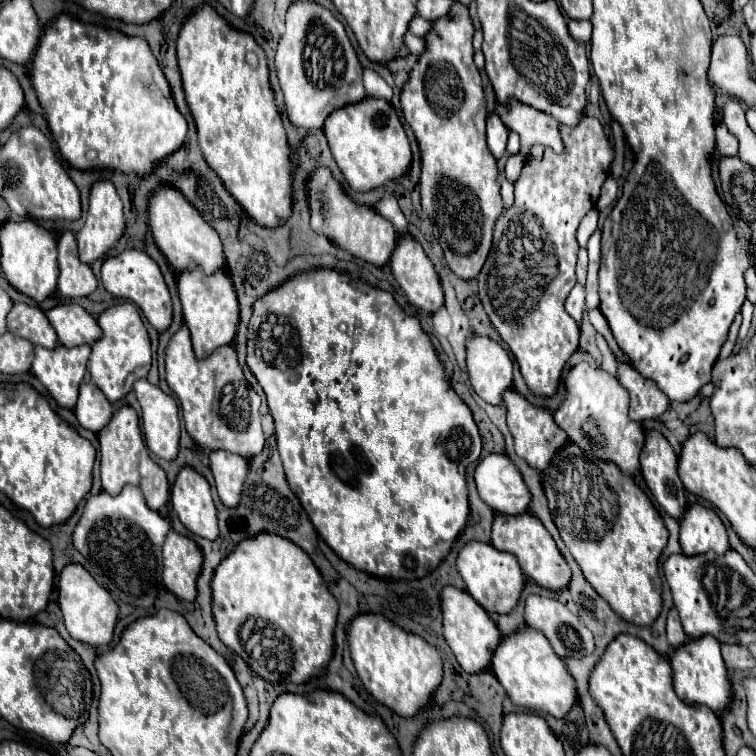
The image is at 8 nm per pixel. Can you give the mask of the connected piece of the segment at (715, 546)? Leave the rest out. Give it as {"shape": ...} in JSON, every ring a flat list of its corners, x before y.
{"shape":[[691,504,683,512,681,522,681,548,683,554,695,556,695,554,705,554,709,550,723,554,729,550,729,540,727,540,727,530,721,518,701,506,701,504]]}

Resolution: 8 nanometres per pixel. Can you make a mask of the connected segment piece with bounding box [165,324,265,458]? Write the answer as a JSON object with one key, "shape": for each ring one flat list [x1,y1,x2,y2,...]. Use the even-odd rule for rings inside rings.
{"shape":[[183,324,177,330,177,334,169,340,169,346,165,350,165,366,167,366,167,384,179,398,183,408,181,412,185,428,199,446,211,450,227,450,243,458,255,456,263,450,265,438,261,430,259,406,251,404,253,400,249,398,247,382,239,368,233,346,221,346,209,358,197,360,191,348,189,328],[227,384,235,386,235,394,229,396,223,394,223,388]]}

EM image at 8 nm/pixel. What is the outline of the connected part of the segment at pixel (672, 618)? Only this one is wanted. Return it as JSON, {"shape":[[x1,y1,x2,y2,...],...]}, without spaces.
{"shape":[[671,608,669,614,667,614,667,640,673,648,677,648,679,644,683,644,683,640,687,640,687,634,681,628,679,614,677,614,675,608]]}

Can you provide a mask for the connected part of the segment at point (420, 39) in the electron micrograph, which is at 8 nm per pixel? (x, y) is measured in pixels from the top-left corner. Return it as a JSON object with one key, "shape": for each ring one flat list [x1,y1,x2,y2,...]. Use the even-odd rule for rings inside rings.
{"shape":[[407,32,405,35,405,48,409,56,419,56,425,50,425,35,413,35]]}

